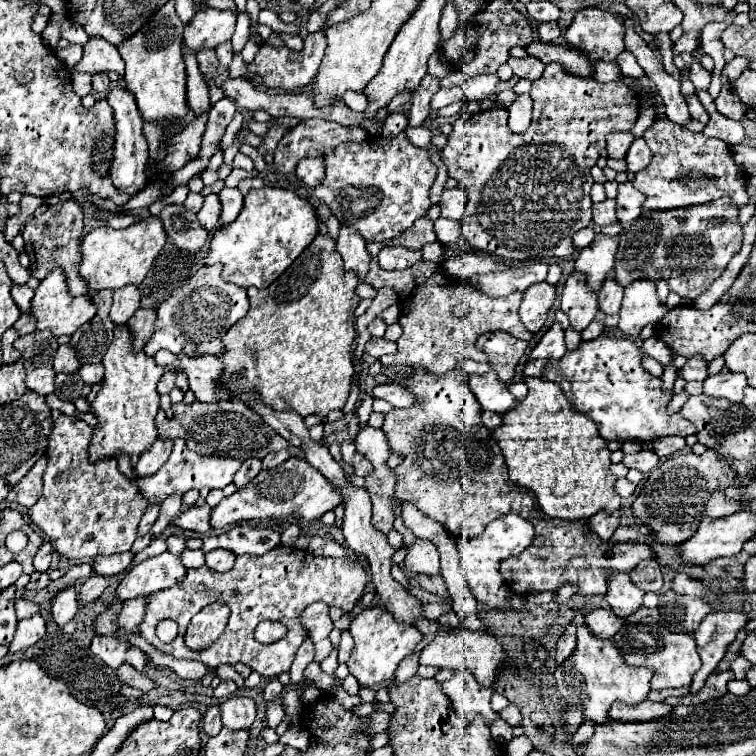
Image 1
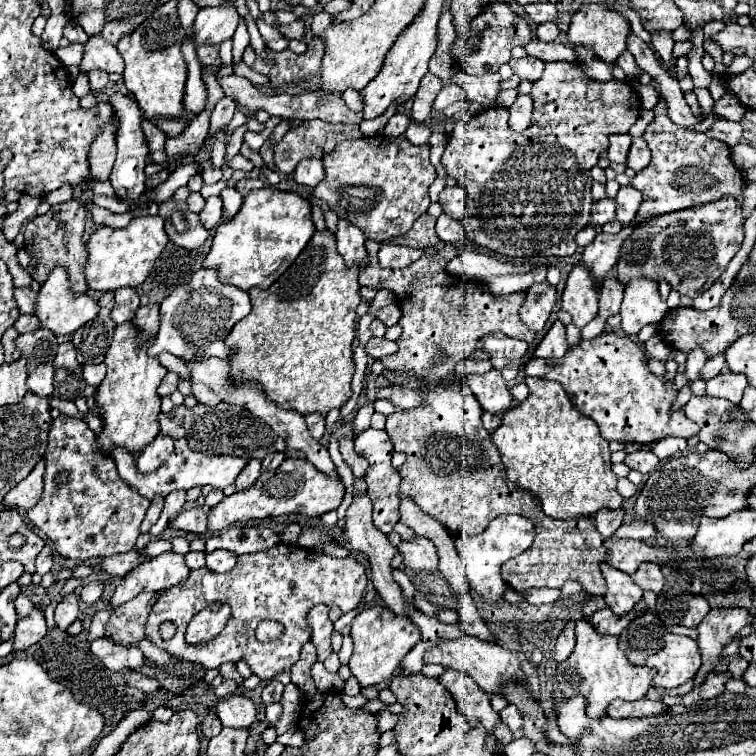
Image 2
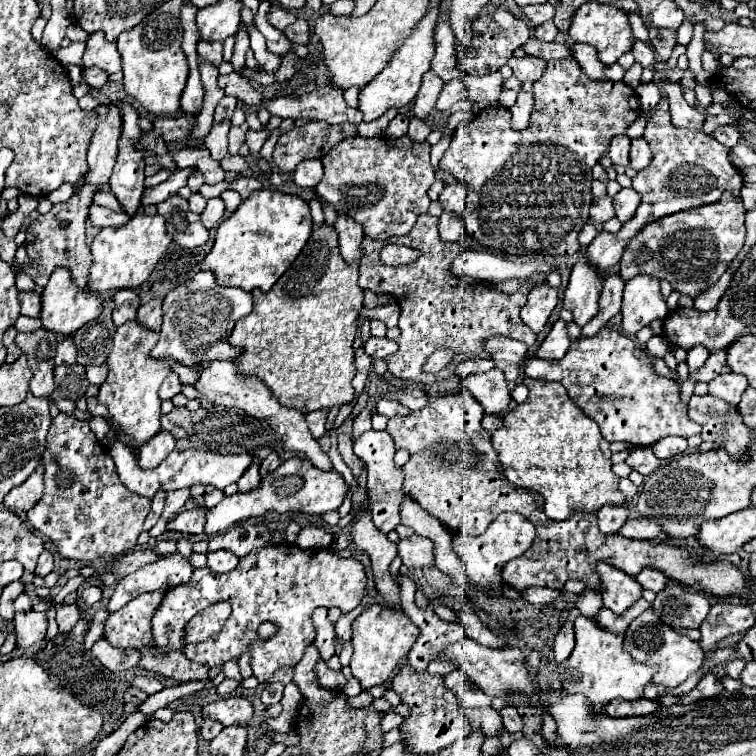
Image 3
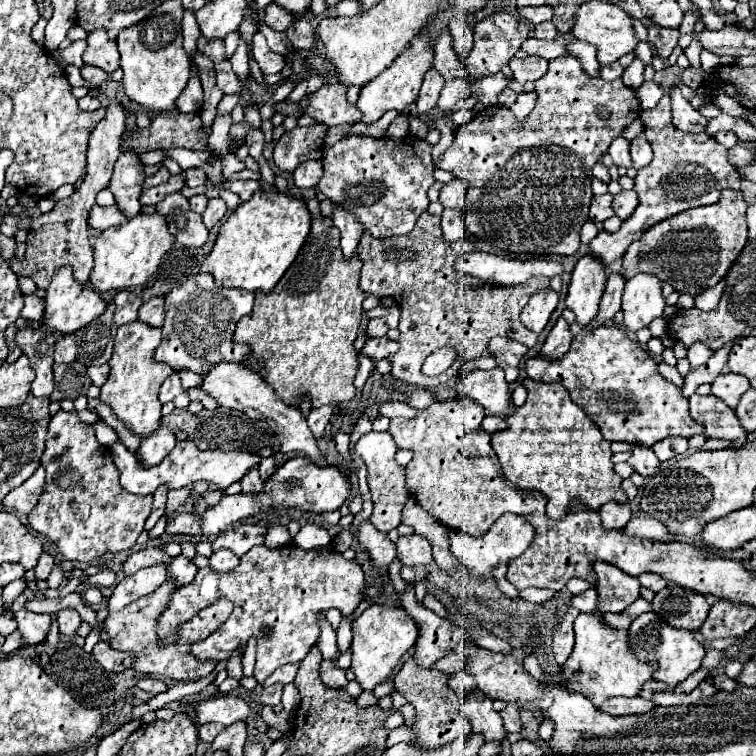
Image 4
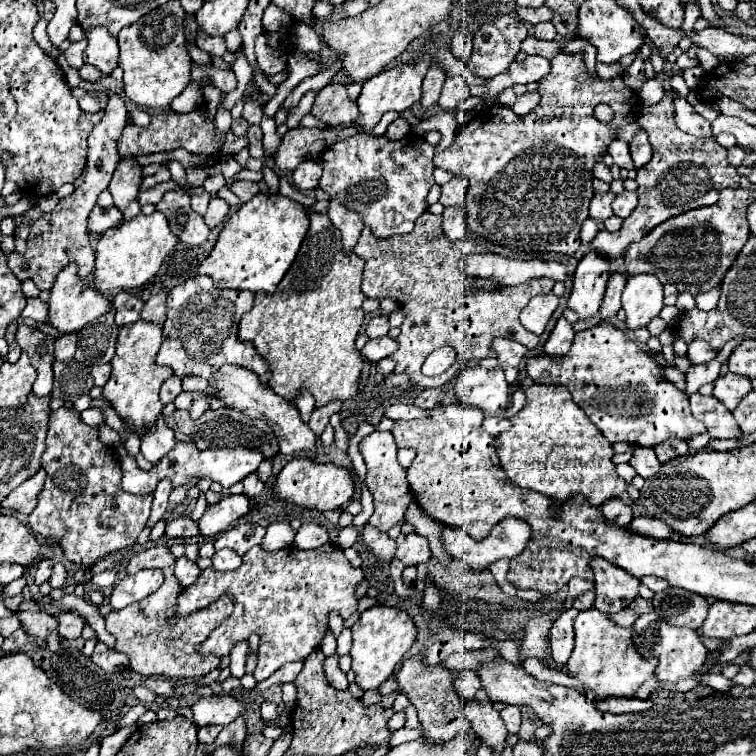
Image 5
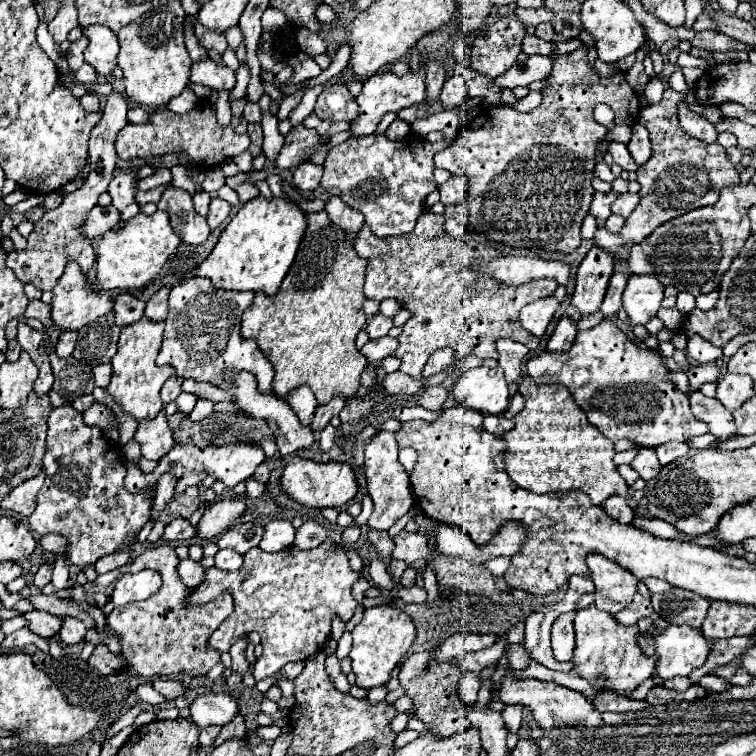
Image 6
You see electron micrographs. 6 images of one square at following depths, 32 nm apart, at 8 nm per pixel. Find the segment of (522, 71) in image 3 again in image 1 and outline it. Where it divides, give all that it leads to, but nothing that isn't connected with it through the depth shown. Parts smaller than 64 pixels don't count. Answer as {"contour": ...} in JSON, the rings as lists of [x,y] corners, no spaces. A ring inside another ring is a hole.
{"contour":[[[526,56],[520,59],[510,57],[507,63],[515,75],[519,78],[526,78],[532,82],[540,78],[542,72],[544,72],[544,64],[537,58],[532,58],[532,56]]]}

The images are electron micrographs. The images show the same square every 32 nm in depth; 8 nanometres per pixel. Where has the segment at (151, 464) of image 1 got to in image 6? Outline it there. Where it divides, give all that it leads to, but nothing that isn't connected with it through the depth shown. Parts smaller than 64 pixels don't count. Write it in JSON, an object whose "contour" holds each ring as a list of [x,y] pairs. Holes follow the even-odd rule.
{"contour":[[[164,410],[156,416],[156,420],[146,420],[138,426],[136,440],[140,442],[142,456],[146,460],[158,462],[162,456],[166,456],[172,450],[174,438],[172,438],[172,430],[166,424]]]}

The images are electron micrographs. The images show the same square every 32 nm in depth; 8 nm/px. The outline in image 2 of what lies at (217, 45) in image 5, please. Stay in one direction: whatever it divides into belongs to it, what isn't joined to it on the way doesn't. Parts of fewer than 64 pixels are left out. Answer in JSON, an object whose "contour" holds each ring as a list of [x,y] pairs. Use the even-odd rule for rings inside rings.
{"contour":[[[200,46],[198,50],[198,60],[202,68],[220,68],[220,56],[218,56],[218,46]]]}

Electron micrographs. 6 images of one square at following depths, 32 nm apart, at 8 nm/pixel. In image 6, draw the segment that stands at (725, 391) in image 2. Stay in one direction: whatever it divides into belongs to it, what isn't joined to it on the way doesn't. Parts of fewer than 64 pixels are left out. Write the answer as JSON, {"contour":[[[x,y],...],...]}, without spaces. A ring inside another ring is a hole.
{"contour":[[[724,374],[718,380],[716,386],[716,398],[728,408],[728,410],[736,410],[742,402],[746,402],[750,396],[754,394],[752,390],[752,380],[750,376],[742,376],[742,374]]]}

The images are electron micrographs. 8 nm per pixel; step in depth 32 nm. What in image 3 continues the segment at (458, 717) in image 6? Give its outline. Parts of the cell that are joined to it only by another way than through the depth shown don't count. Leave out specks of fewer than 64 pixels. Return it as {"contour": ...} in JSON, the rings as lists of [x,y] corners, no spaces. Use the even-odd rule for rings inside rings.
{"contour":[[[404,666],[398,676],[392,680],[392,690],[402,698],[404,704],[410,704],[410,716],[398,726],[404,734],[402,744],[412,754],[438,754],[450,746],[458,736],[468,736],[470,722],[460,712],[460,702],[452,690],[442,682],[442,676],[430,676],[426,672],[414,672],[410,666]]]}

